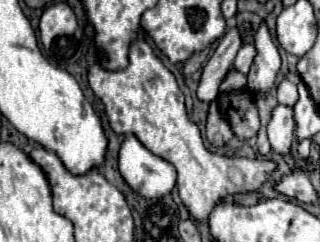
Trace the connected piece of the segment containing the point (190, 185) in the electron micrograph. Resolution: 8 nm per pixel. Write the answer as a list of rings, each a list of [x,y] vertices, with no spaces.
[[[137,39],[129,51],[129,67],[123,71],[105,71],[97,63],[95,47],[89,47],[89,85],[103,101],[109,125],[115,133],[133,133],[147,149],[167,159],[177,171],[177,189],[193,219],[203,221],[211,209],[225,197],[237,191],[255,191],[277,167],[267,159],[221,157],[205,149],[199,127],[185,111],[185,99],[173,73],[161,63],[155,51]]]

